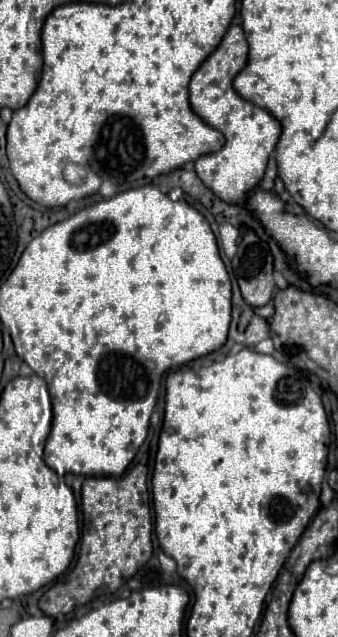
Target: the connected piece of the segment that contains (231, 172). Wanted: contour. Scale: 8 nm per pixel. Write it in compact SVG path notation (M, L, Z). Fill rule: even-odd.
M237 24L229 26L217 50L203 60L189 84L189 102L193 112L225 136L225 146L213 154L201 156L195 162L195 172L207 188L231 204L243 204L249 190L259 186L265 174L267 158L275 150L275 144L281 136L281 124L267 110L243 100L231 86L235 74L239 74L239 70L243 70L247 64L247 50L249 46L243 28Z

